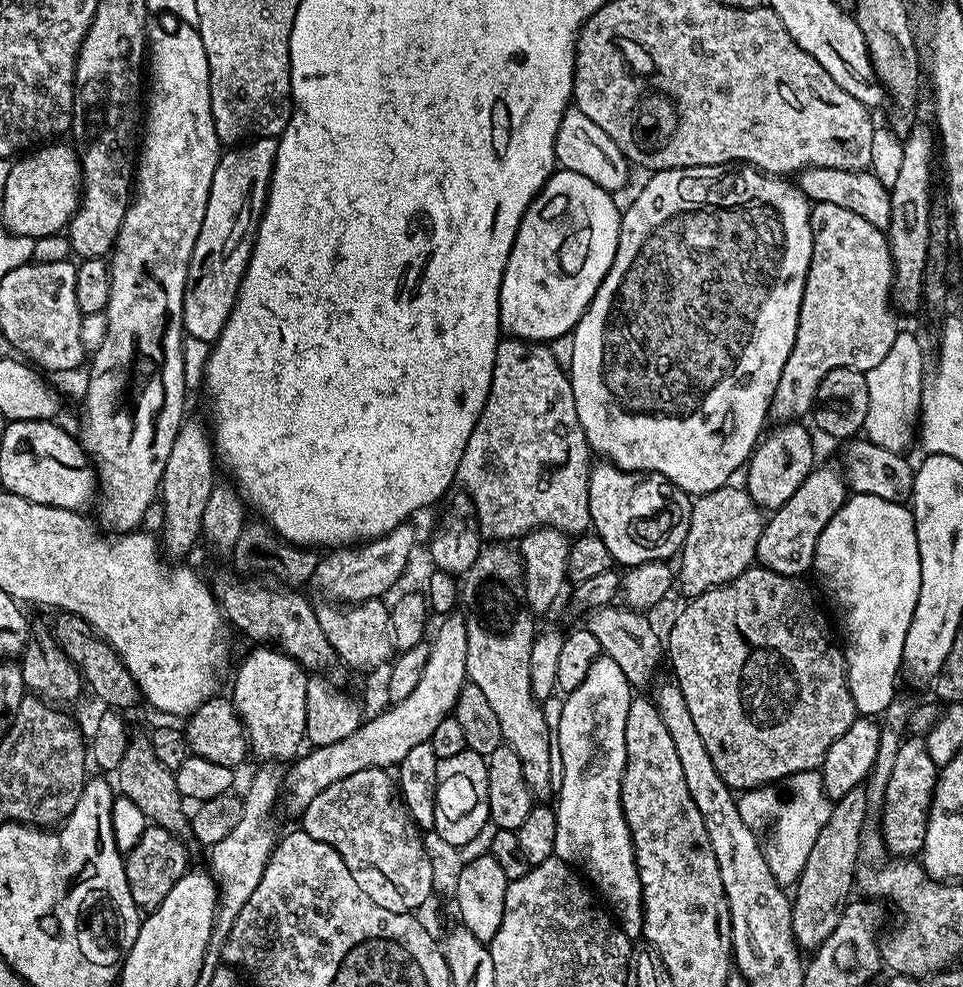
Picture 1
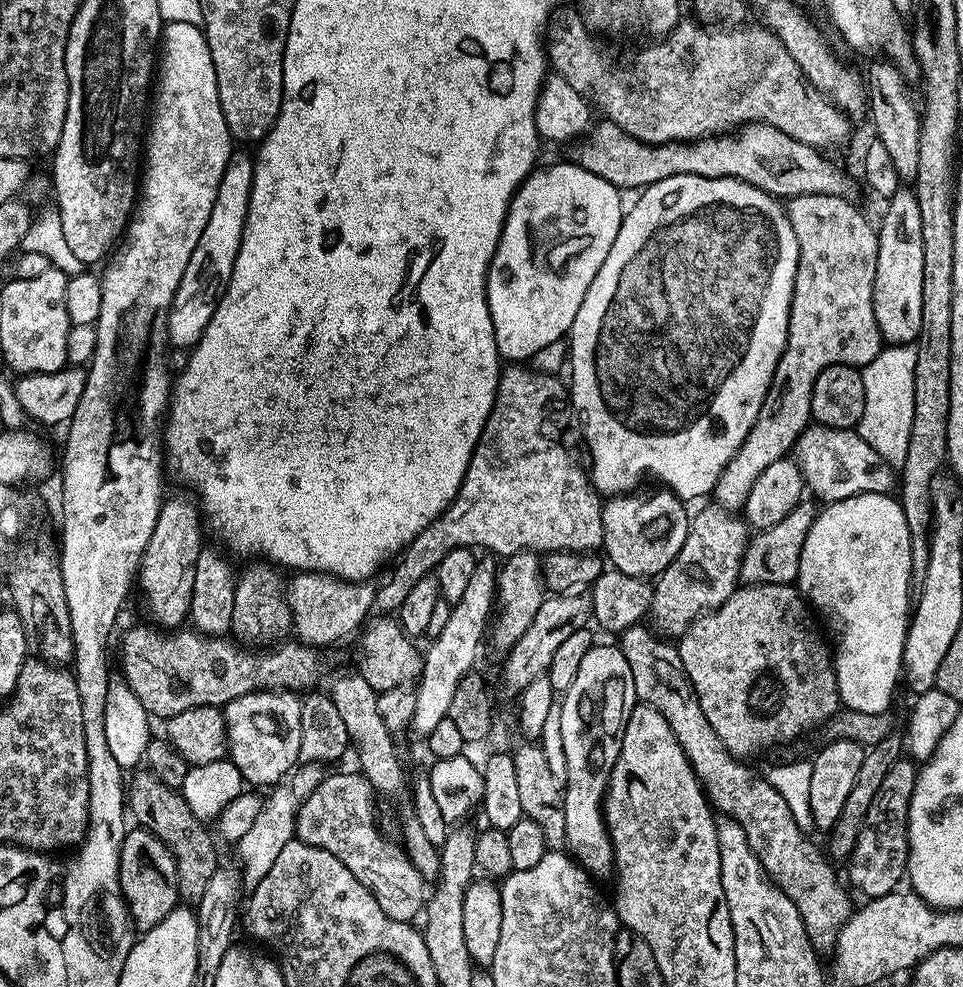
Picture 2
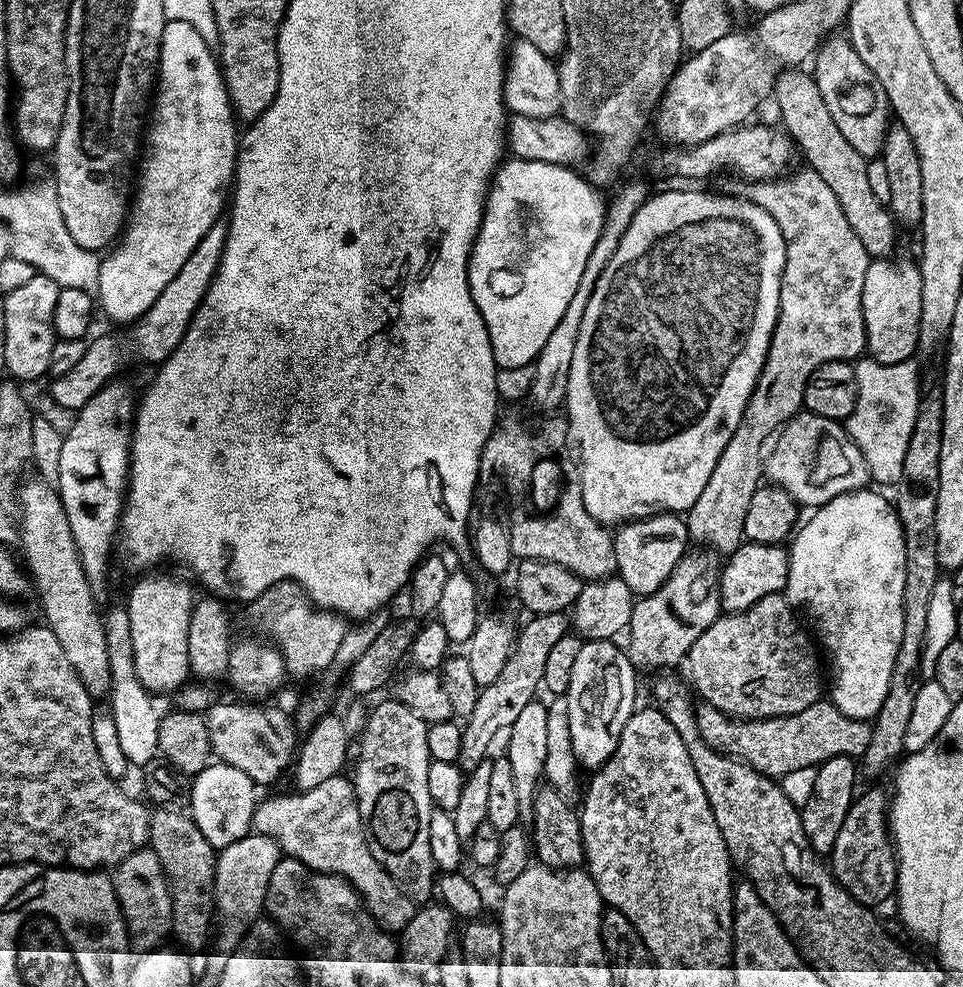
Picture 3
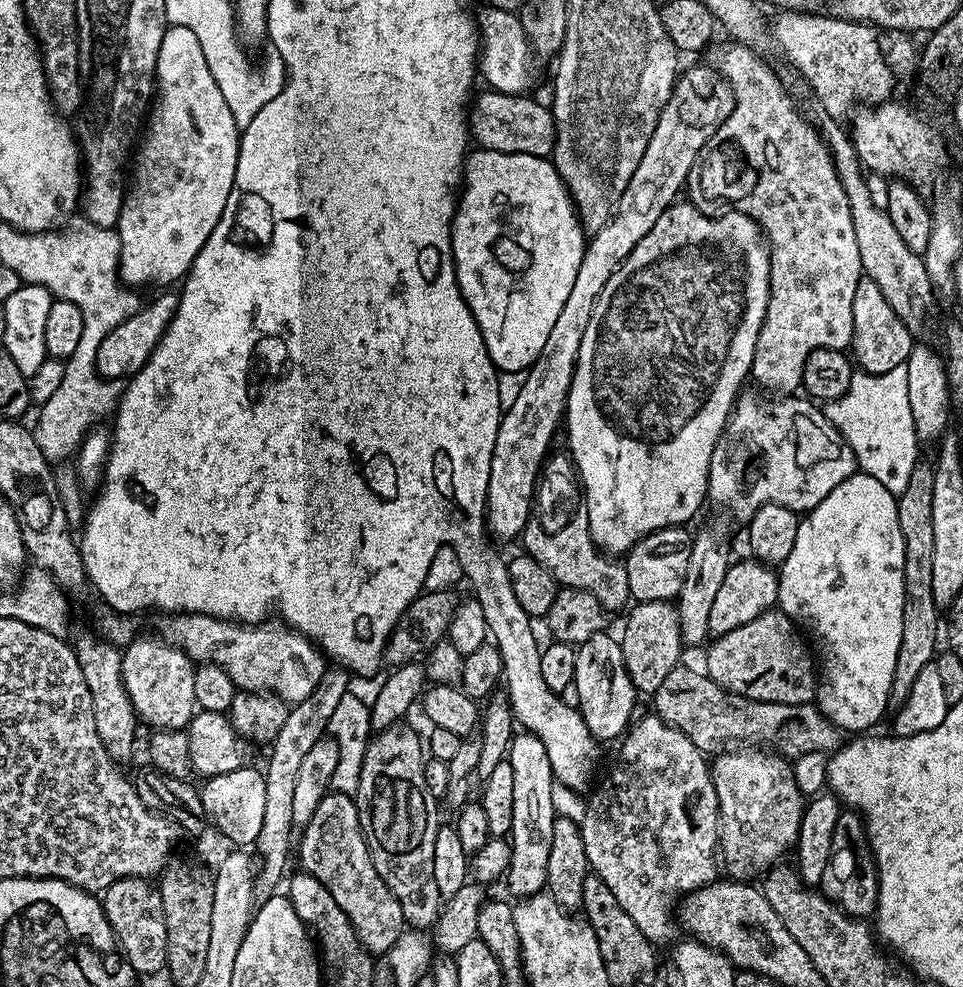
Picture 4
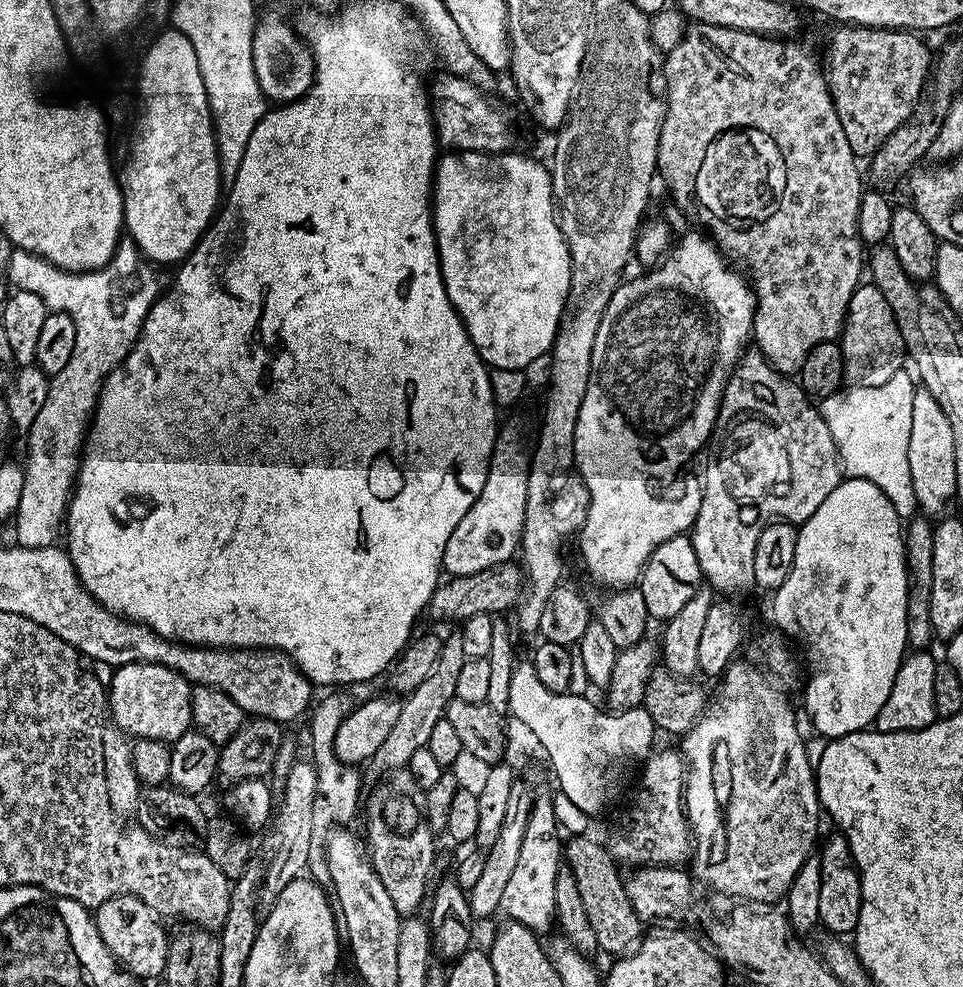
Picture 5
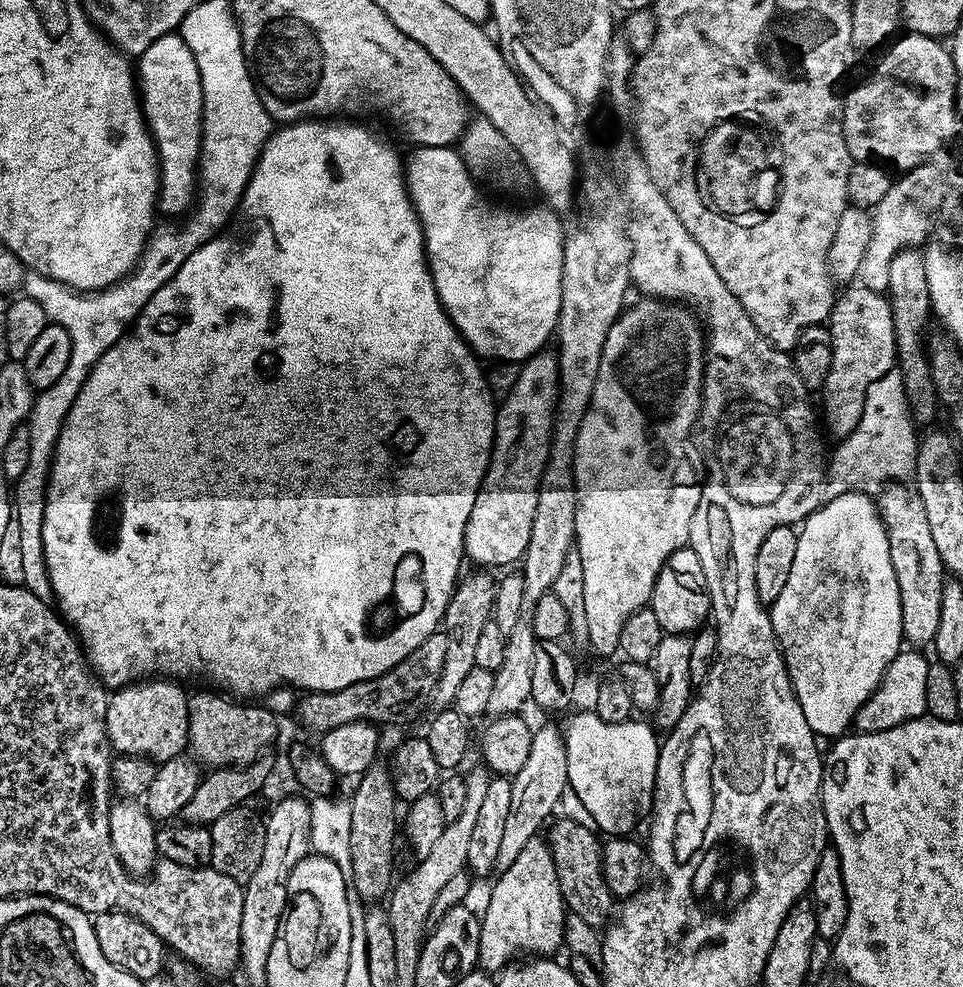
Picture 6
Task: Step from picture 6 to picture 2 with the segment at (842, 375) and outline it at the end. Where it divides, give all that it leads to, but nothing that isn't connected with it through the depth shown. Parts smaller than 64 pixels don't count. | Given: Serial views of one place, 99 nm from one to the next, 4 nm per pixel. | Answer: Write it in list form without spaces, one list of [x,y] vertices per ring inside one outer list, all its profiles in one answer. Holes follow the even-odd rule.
[[[902,186],[886,201],[888,213],[878,224],[878,262],[874,270],[874,318],[885,345],[915,344],[922,330],[922,218],[918,218],[918,198],[911,187]]]

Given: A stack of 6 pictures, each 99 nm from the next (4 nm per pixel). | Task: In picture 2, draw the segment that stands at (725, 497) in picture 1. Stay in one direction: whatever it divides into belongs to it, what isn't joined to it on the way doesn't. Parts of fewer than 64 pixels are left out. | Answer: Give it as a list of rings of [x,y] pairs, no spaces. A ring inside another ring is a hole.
[[[711,507],[702,509],[697,516],[695,513],[689,519],[682,550],[678,550],[674,562],[670,562],[670,566],[666,566],[666,570],[655,577],[650,616],[656,619],[655,631],[665,637],[683,636],[693,620],[722,606],[736,595],[741,583],[740,563],[750,539],[750,529],[739,515],[729,509]]]

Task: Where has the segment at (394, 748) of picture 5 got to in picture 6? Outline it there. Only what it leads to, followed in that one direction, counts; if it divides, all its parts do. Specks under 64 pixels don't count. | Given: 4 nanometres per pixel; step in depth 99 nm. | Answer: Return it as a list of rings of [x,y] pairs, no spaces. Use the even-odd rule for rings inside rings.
[[[488,570],[472,571],[476,572],[470,573],[468,577],[465,575],[457,583],[444,611],[442,630],[446,634],[446,658],[442,658],[442,674],[434,686],[430,701],[431,707],[434,706],[433,709],[436,710],[455,705],[458,685],[466,678],[466,674],[470,674],[470,670],[476,667],[474,650],[480,631],[486,627],[488,620],[493,619],[497,577]],[[377,762],[371,764],[358,777],[355,784],[356,789],[350,794],[350,884],[360,900],[380,902],[394,887],[392,846],[398,834],[398,812],[396,816],[398,797],[394,787],[394,777],[387,763]]]

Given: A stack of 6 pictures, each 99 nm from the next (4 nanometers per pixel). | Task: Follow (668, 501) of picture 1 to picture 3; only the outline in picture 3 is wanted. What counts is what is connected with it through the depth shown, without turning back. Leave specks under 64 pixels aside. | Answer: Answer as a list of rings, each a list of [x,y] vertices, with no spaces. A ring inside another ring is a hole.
[[[665,514],[629,520],[628,523],[619,525],[614,536],[616,572],[637,597],[649,596],[662,586],[662,582],[666,582],[666,578],[670,578],[674,566],[678,566],[689,548],[688,525],[679,515]]]

